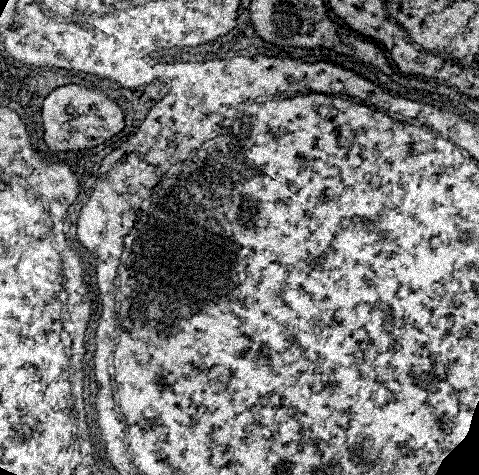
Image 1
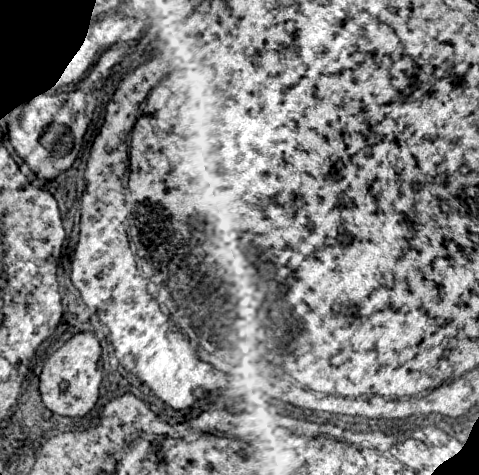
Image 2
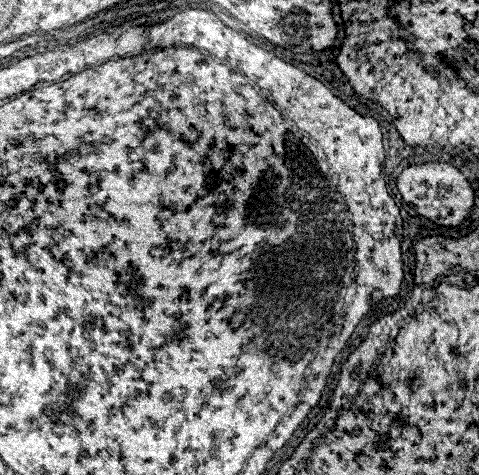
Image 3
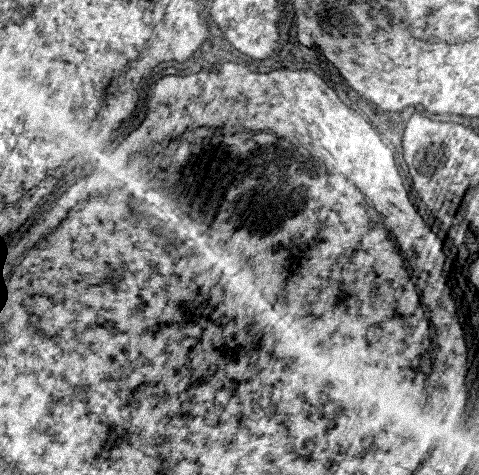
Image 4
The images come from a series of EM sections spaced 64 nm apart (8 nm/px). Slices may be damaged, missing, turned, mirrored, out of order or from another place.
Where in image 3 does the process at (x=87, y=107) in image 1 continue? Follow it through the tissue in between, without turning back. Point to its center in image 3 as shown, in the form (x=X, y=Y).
(x=436, y=192)

